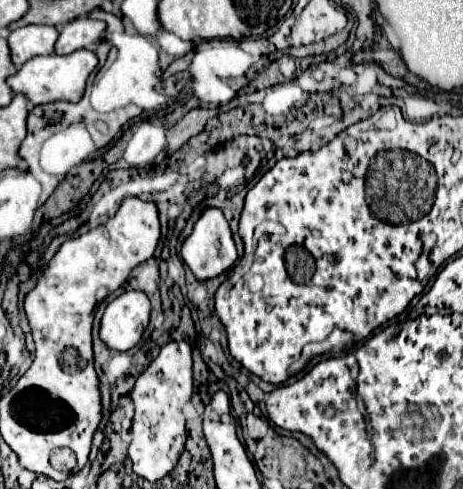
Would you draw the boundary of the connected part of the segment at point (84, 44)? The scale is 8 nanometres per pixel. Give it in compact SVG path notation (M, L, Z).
M75 18L61 28L59 40L55 44L57 54L71 54L81 48L89 48L103 38L107 24L93 18Z

